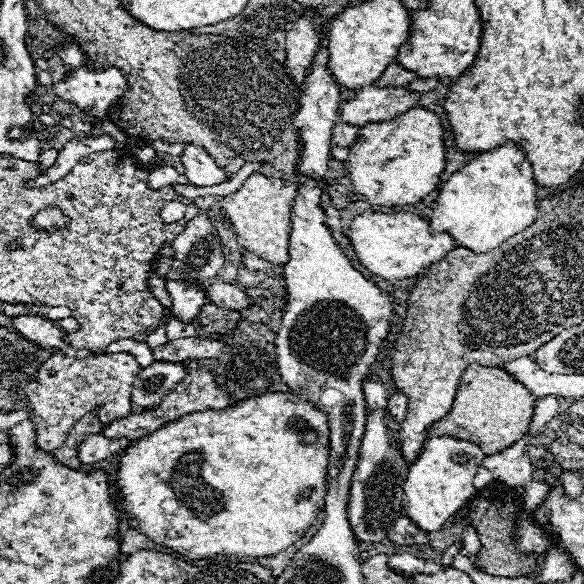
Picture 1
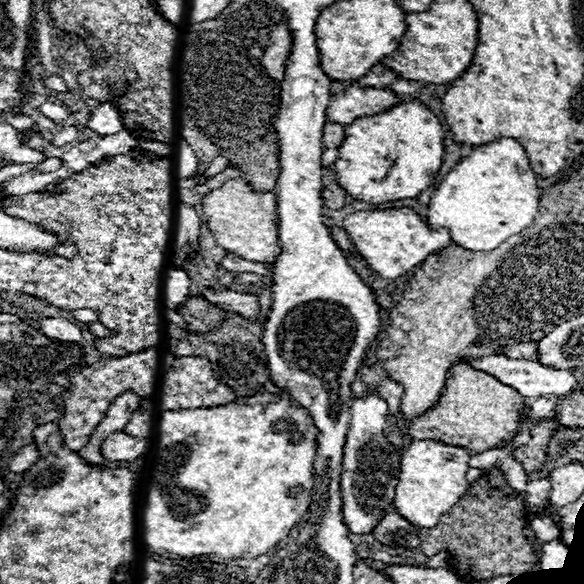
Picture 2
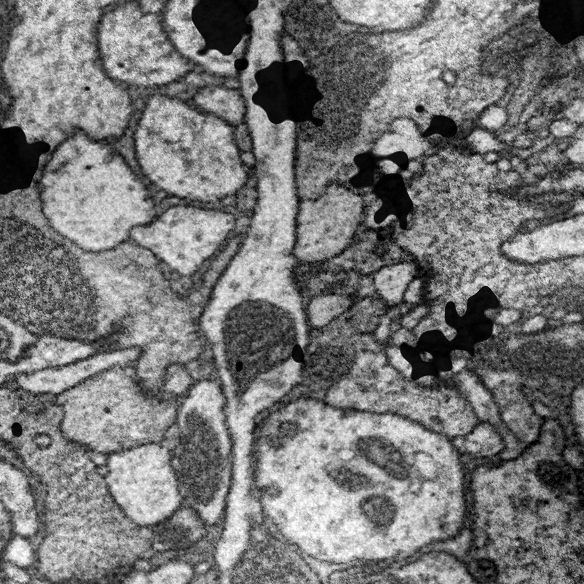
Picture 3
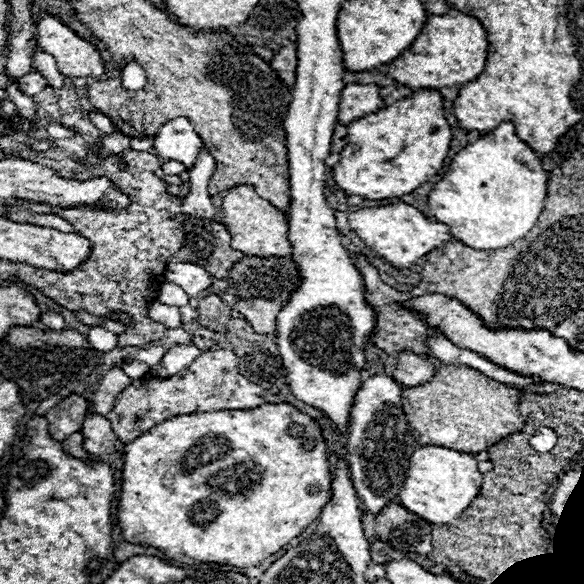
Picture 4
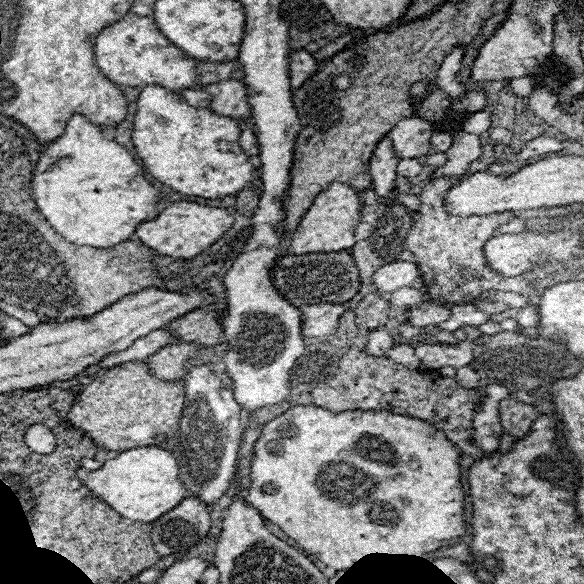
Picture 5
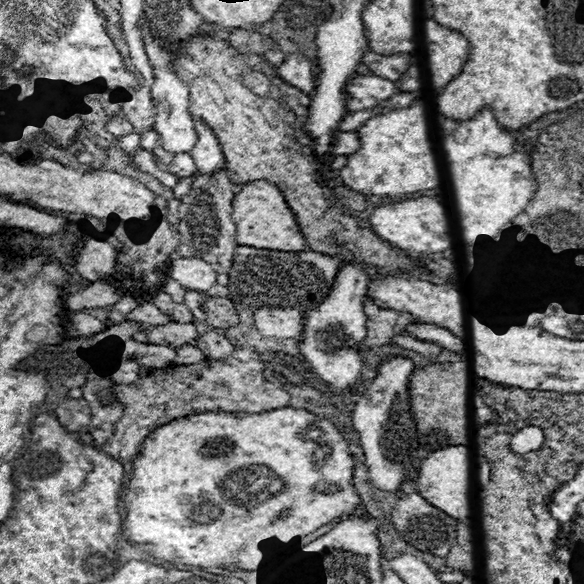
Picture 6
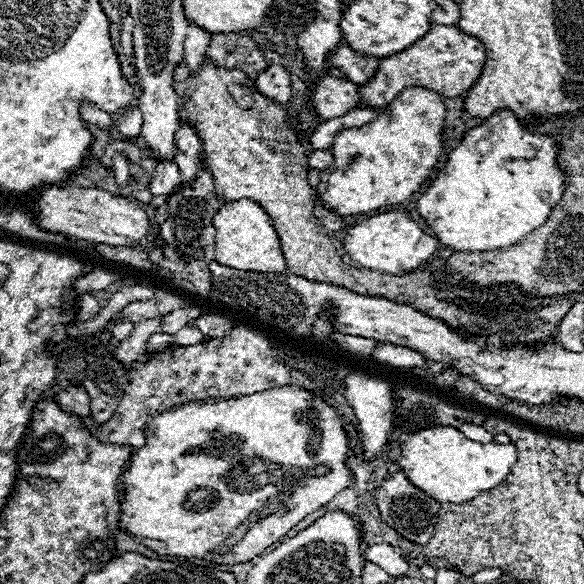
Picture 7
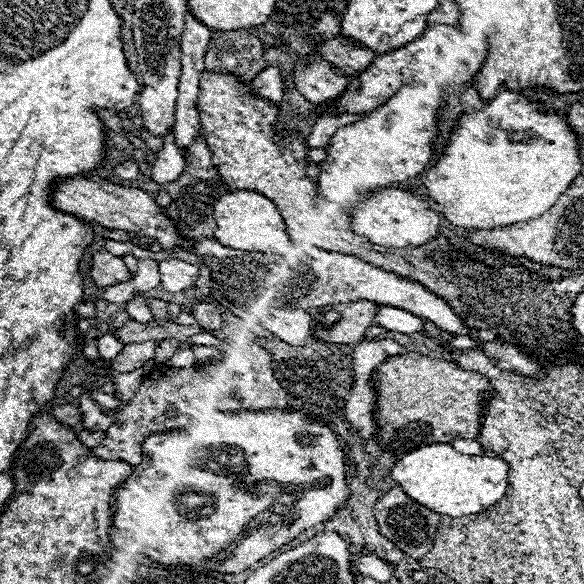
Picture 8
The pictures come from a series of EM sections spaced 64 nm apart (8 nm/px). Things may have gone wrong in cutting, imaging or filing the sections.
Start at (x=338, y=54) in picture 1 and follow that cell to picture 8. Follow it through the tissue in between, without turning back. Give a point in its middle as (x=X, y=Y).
(x=388, y=11)

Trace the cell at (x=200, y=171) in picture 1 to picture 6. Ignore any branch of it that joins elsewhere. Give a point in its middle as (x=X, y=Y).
(x=173, y=122)

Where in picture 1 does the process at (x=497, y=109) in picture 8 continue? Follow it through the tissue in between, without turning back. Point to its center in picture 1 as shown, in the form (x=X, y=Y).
(x=493, y=198)

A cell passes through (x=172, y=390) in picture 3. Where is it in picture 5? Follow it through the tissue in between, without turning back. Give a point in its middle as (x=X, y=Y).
(x=166, y=365)

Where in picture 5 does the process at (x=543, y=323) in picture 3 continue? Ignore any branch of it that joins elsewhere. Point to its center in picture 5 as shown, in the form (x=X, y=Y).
(x=527, y=317)

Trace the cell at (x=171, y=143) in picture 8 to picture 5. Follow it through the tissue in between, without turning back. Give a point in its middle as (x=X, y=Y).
(x=409, y=168)

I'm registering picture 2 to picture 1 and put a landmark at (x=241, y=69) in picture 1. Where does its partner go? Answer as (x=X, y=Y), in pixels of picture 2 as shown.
(x=221, y=67)

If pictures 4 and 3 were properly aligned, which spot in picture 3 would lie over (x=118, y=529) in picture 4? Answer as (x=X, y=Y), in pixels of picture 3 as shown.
(x=465, y=529)

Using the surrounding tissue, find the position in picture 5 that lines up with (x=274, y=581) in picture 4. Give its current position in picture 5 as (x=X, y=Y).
(x=309, y=581)

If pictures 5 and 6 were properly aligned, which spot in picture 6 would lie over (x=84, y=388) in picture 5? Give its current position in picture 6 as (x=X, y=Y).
(x=483, y=389)

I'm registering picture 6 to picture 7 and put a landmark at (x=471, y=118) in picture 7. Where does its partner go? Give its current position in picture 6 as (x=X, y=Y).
(x=448, y=111)

